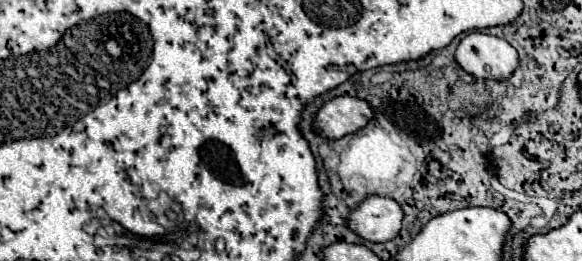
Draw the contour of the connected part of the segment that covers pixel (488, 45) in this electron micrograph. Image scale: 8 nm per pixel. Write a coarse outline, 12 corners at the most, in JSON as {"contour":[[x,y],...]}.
{"contour":[[472,32],[456,62],[476,78],[502,82],[518,68],[504,38]]}

